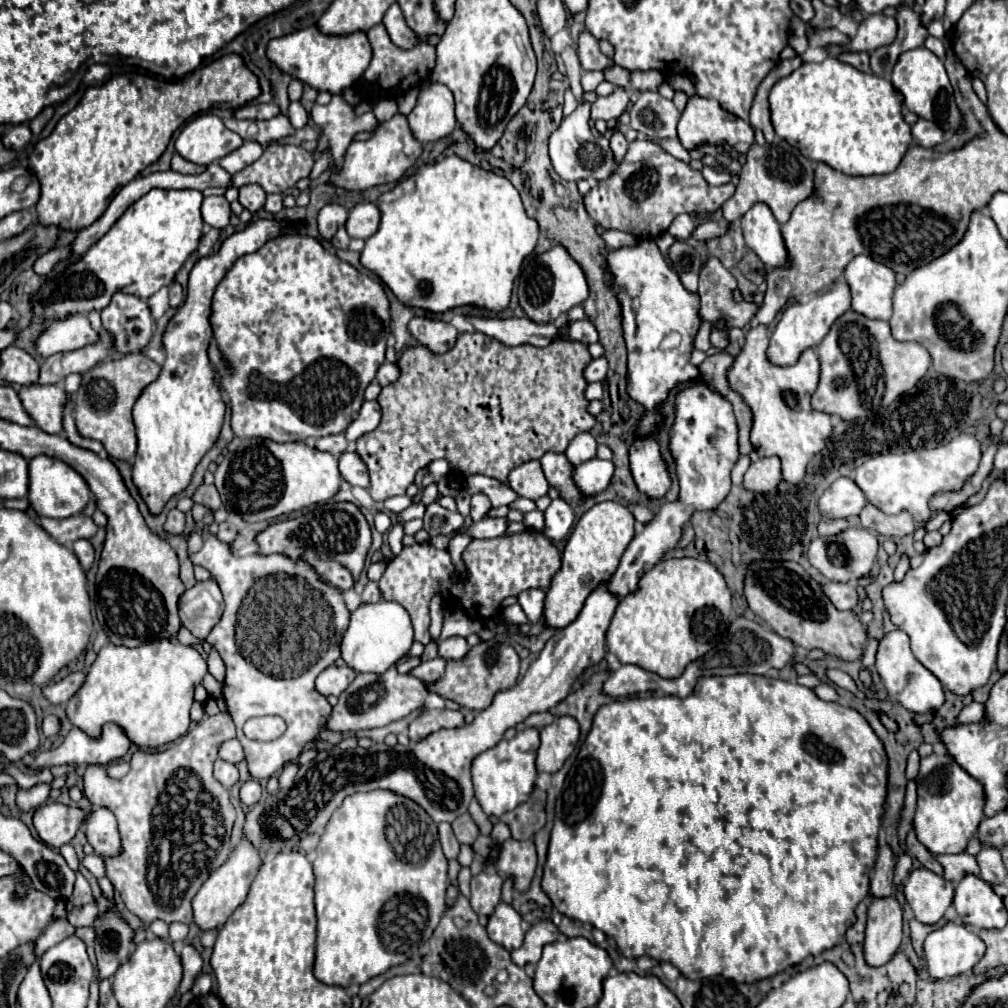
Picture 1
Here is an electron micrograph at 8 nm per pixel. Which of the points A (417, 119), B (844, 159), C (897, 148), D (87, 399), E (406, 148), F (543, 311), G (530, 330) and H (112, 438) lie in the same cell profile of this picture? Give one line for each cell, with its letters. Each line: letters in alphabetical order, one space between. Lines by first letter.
A
B C
D H
E
F
G

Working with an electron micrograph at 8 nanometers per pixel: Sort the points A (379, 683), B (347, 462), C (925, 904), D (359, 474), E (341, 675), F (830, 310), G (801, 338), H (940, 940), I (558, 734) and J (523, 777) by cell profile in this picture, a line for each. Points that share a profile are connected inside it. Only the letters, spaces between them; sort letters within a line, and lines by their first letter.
A
B D
C
E
F G
H
I
J

